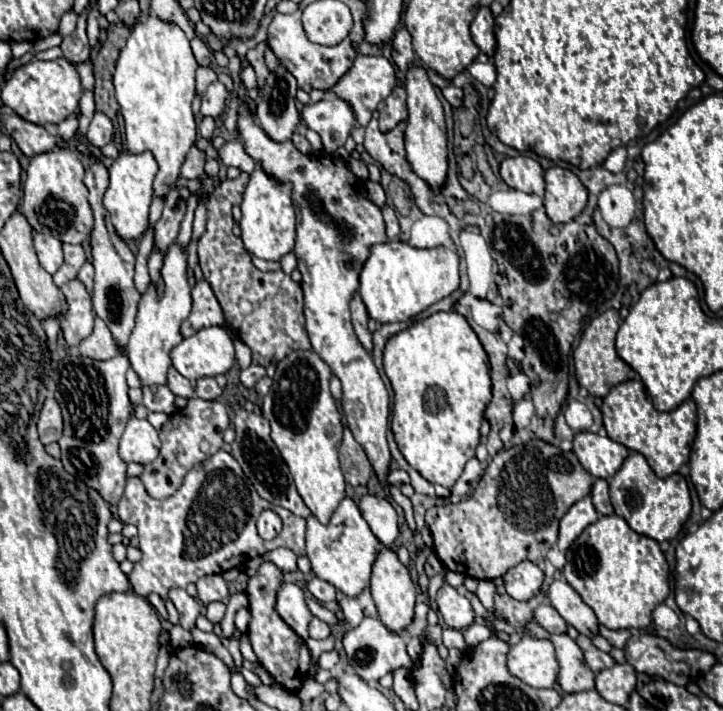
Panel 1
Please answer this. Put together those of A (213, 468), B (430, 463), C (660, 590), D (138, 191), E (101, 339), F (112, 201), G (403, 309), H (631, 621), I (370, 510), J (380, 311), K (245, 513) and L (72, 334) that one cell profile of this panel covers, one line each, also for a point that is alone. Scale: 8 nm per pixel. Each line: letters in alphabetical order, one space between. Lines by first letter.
A K
B
C H
D F
E
G J
I
L

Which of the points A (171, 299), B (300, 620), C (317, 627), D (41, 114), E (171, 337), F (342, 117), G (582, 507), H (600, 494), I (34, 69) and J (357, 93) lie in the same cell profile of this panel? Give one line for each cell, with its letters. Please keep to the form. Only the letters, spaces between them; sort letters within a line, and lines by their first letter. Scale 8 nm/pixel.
A E
B
C
D I
F
G
H
J

